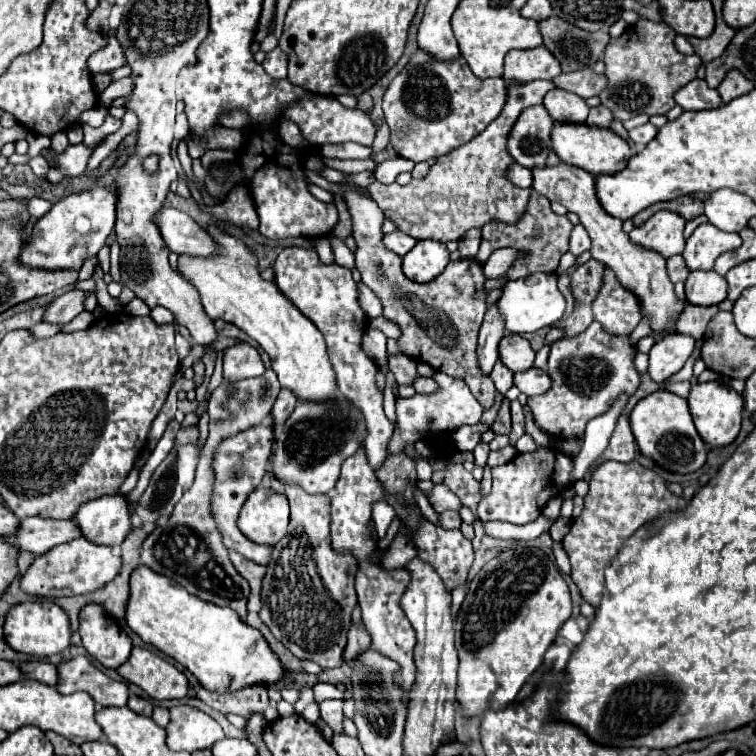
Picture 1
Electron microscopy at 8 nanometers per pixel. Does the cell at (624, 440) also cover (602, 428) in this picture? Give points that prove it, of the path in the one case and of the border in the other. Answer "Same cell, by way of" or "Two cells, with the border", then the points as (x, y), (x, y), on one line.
Two cells, with the border (590, 468), (590, 465), (609, 445), (617, 418), (622, 409), (625, 408)

